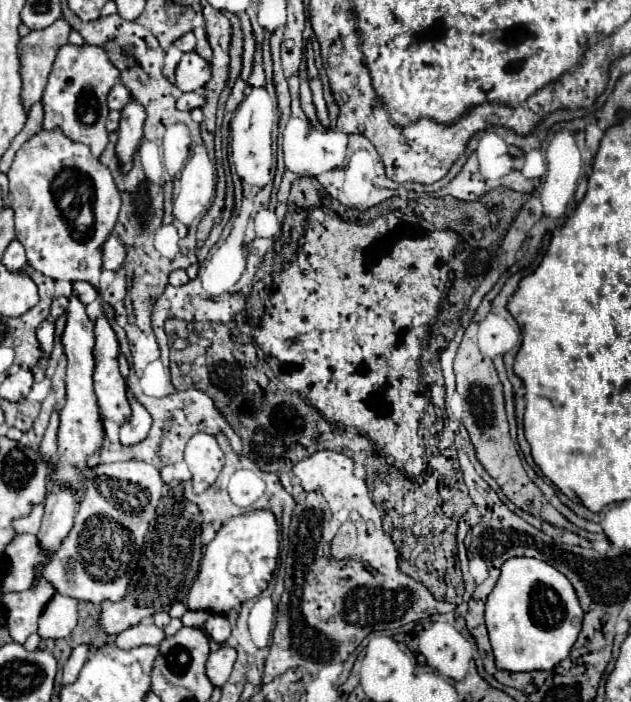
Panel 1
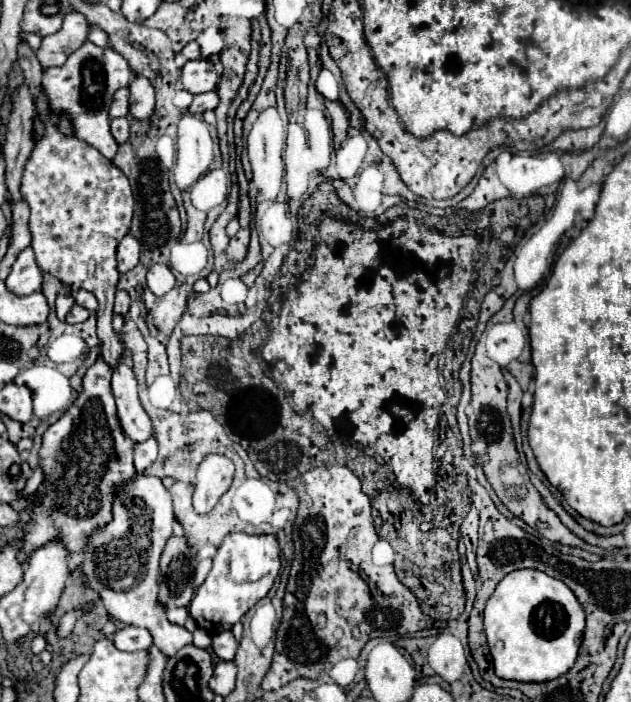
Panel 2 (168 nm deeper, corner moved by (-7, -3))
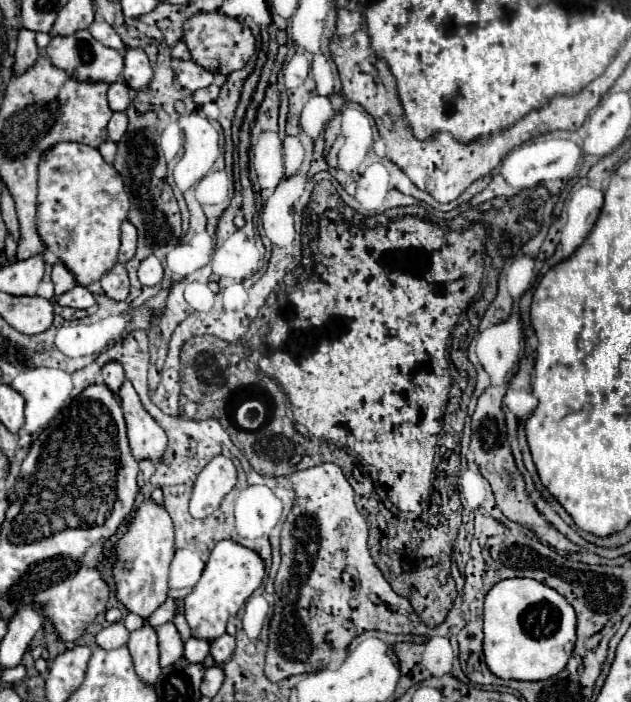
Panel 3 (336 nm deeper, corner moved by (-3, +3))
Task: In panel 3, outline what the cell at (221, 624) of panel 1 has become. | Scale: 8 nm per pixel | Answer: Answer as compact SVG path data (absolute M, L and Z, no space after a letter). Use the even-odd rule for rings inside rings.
M226 633L210 643L210 655L214 657L214 661L218 665L224 663L234 653L234 649L236 649L236 639L230 637L230 635L226 635Z

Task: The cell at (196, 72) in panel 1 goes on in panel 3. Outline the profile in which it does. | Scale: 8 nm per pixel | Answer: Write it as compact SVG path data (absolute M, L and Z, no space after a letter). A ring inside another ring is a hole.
M180 61L176 65L176 81L188 91L198 91L202 87L212 85L214 75L194 61Z

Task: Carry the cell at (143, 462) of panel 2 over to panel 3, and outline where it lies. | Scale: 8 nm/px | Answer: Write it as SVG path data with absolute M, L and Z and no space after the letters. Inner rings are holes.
M148 459L140 461L140 475L138 475L138 485L140 485L140 489L150 481L152 473L154 473L154 463L148 461Z

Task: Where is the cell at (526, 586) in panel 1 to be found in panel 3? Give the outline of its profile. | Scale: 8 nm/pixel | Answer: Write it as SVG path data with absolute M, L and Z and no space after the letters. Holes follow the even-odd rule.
M504 579L488 591L484 603L484 659L496 677L516 681L550 679L566 667L574 641L576 613L548 585L534 579Z

